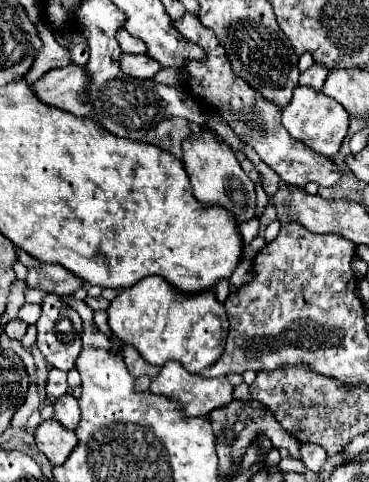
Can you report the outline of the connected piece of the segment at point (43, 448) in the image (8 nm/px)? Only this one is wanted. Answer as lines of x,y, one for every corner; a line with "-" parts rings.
46,420
36,430
36,446
38,450
50,460
50,464
58,466
64,464
74,446
78,444
78,438
72,430
66,430
58,426
56,420

